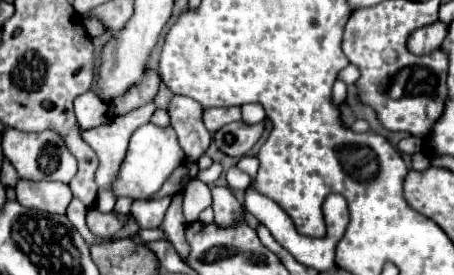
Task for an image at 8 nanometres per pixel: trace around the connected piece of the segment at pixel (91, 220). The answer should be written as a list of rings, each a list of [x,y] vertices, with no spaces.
[[[90,209],[86,215],[86,225],[92,233],[100,235],[100,237],[112,237],[116,231],[122,229],[122,221],[118,219],[118,215],[112,213],[100,213],[98,209]]]

